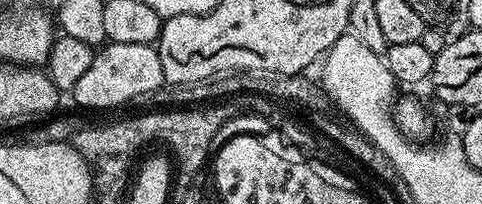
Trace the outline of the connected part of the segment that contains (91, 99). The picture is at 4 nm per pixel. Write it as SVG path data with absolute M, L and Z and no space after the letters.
M108 42L101 50L97 49L93 53L90 68L86 68L86 73L78 79L78 84L74 84L70 98L88 110L112 110L143 94L155 95L164 85L160 51L155 45Z

